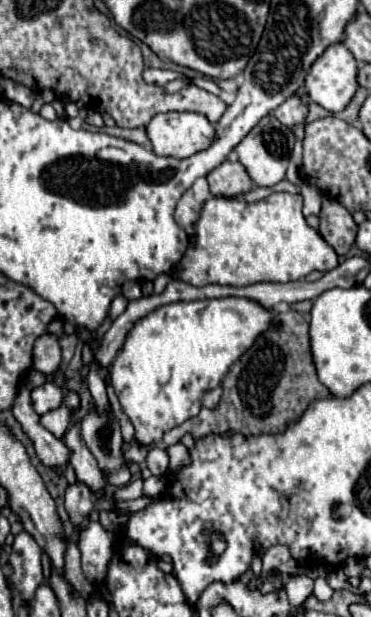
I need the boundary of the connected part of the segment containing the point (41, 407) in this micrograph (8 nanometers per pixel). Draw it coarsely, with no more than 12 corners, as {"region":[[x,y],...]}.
{"region":[[56,384],[32,390],[32,406],[38,414],[56,410],[62,392]]}

